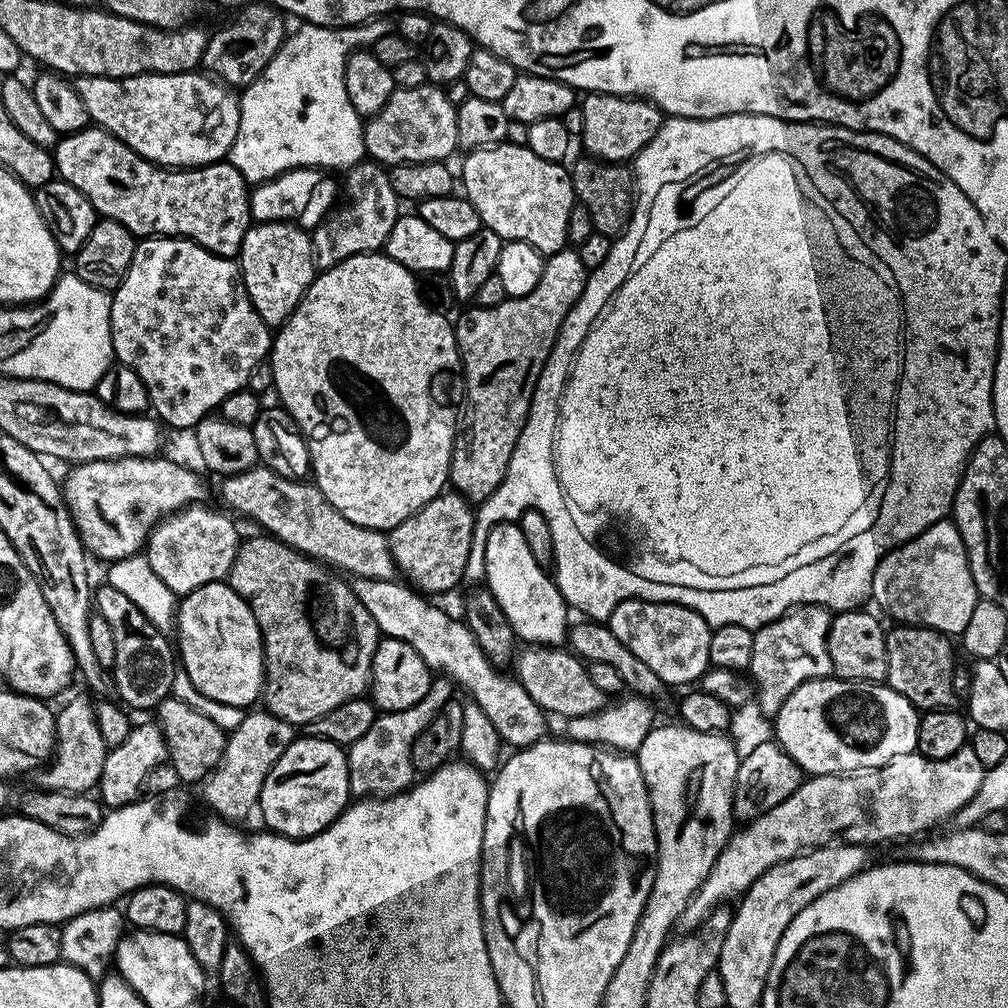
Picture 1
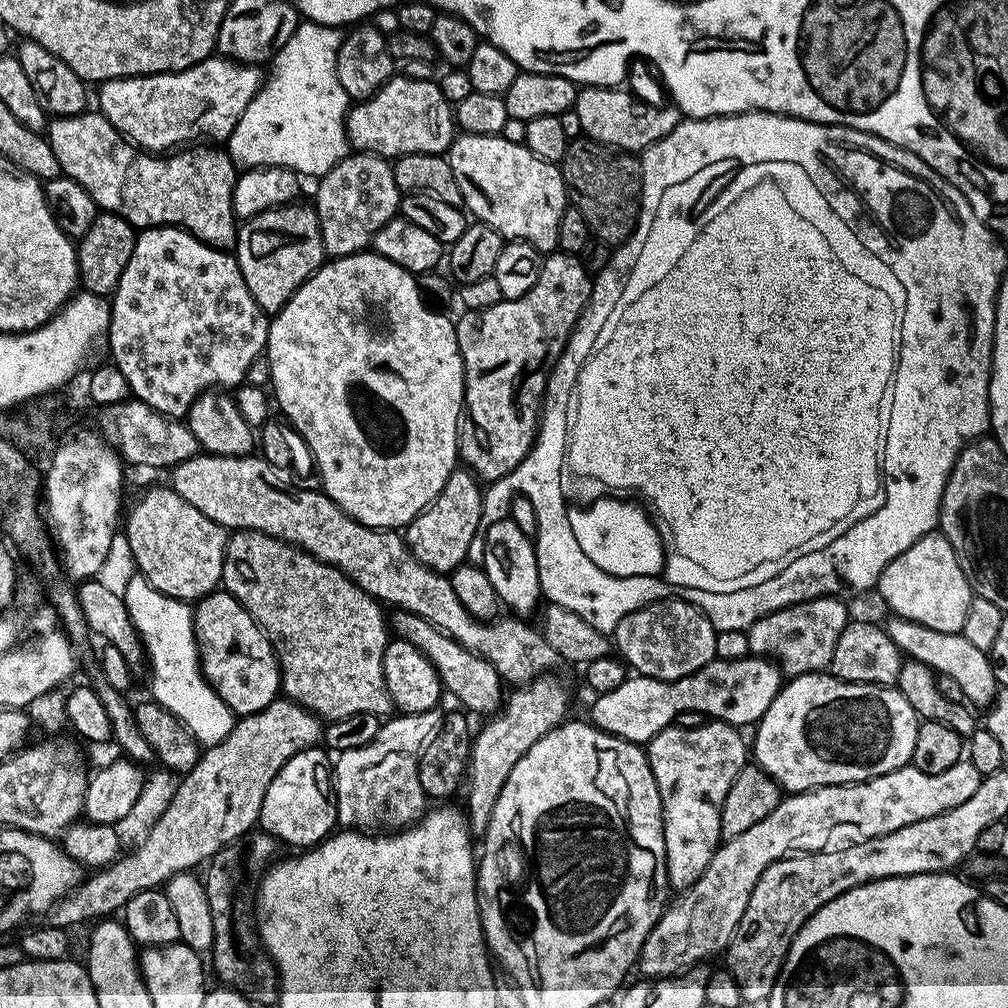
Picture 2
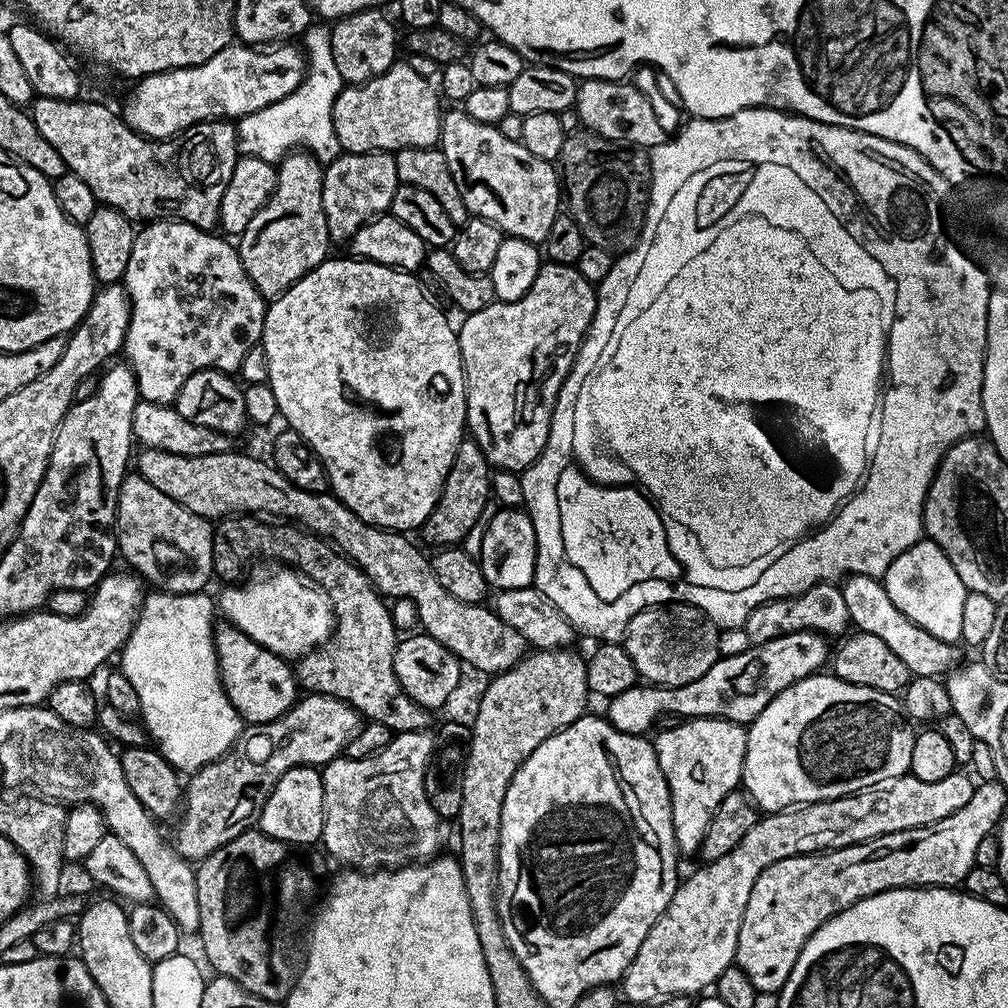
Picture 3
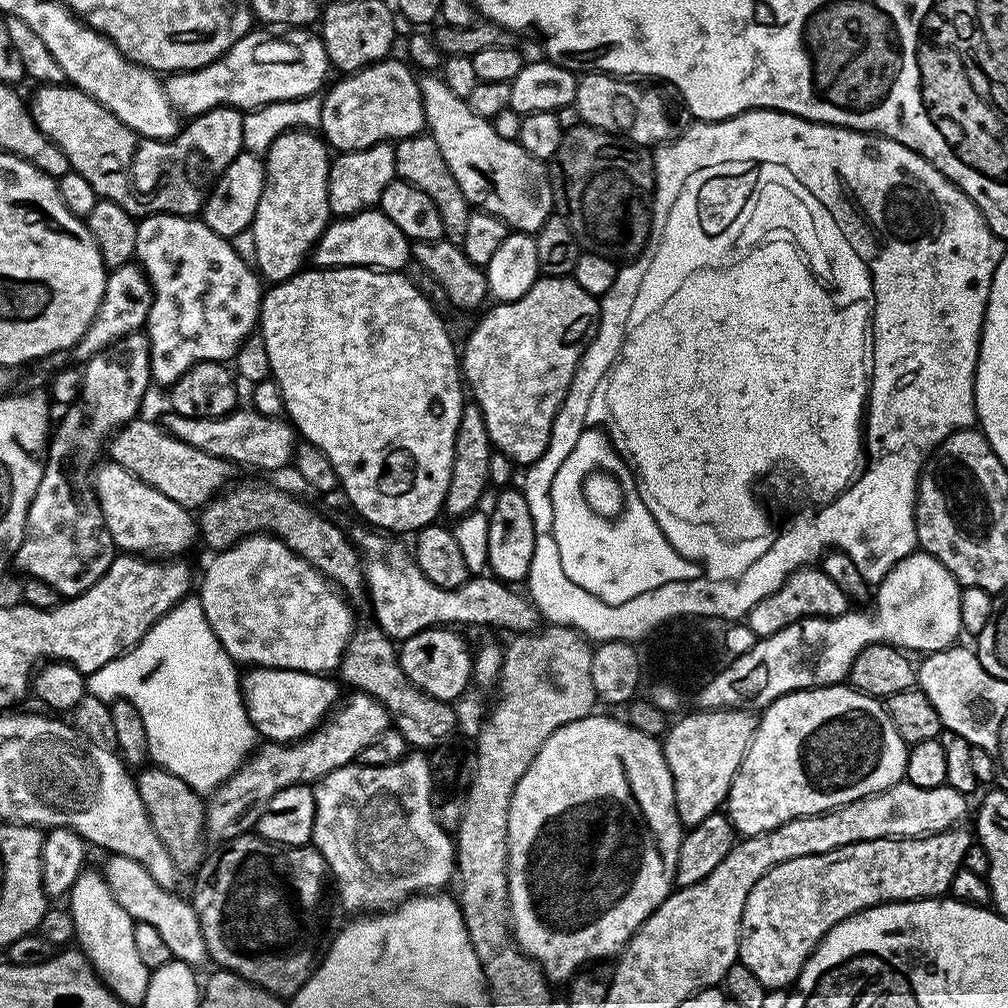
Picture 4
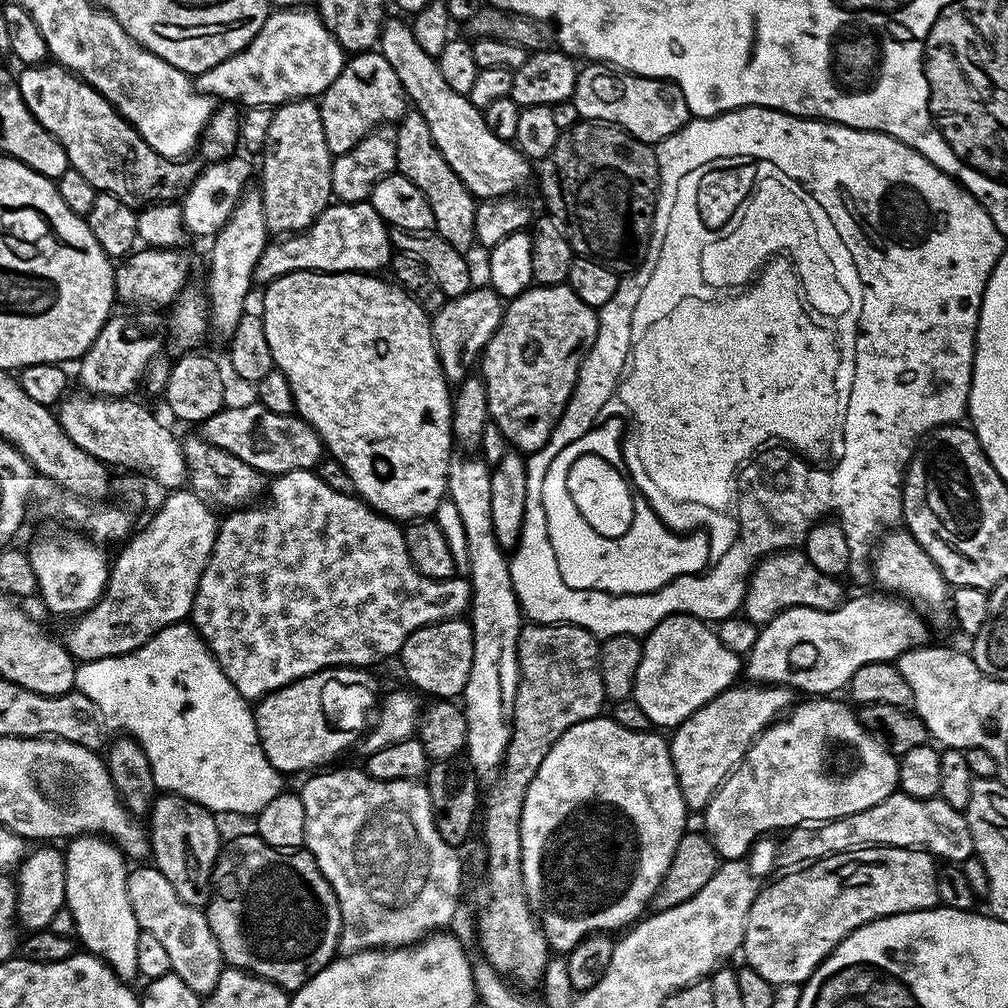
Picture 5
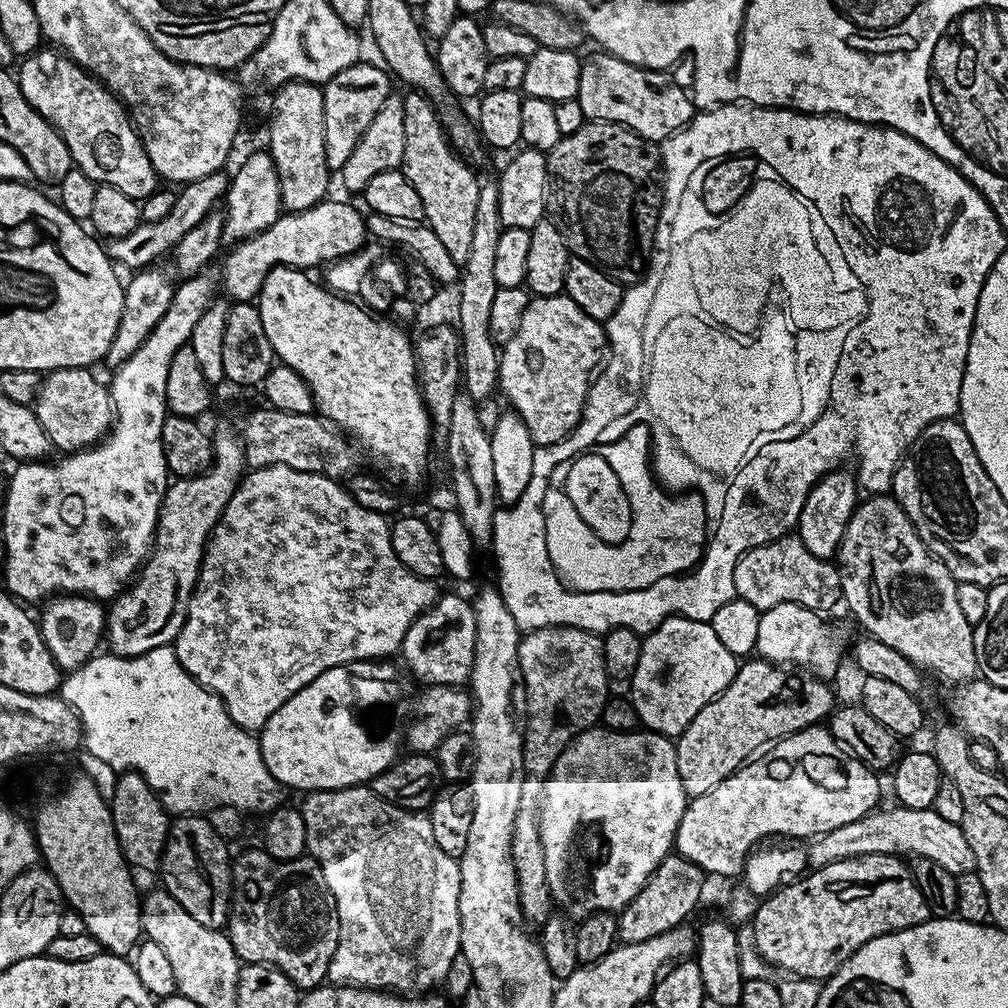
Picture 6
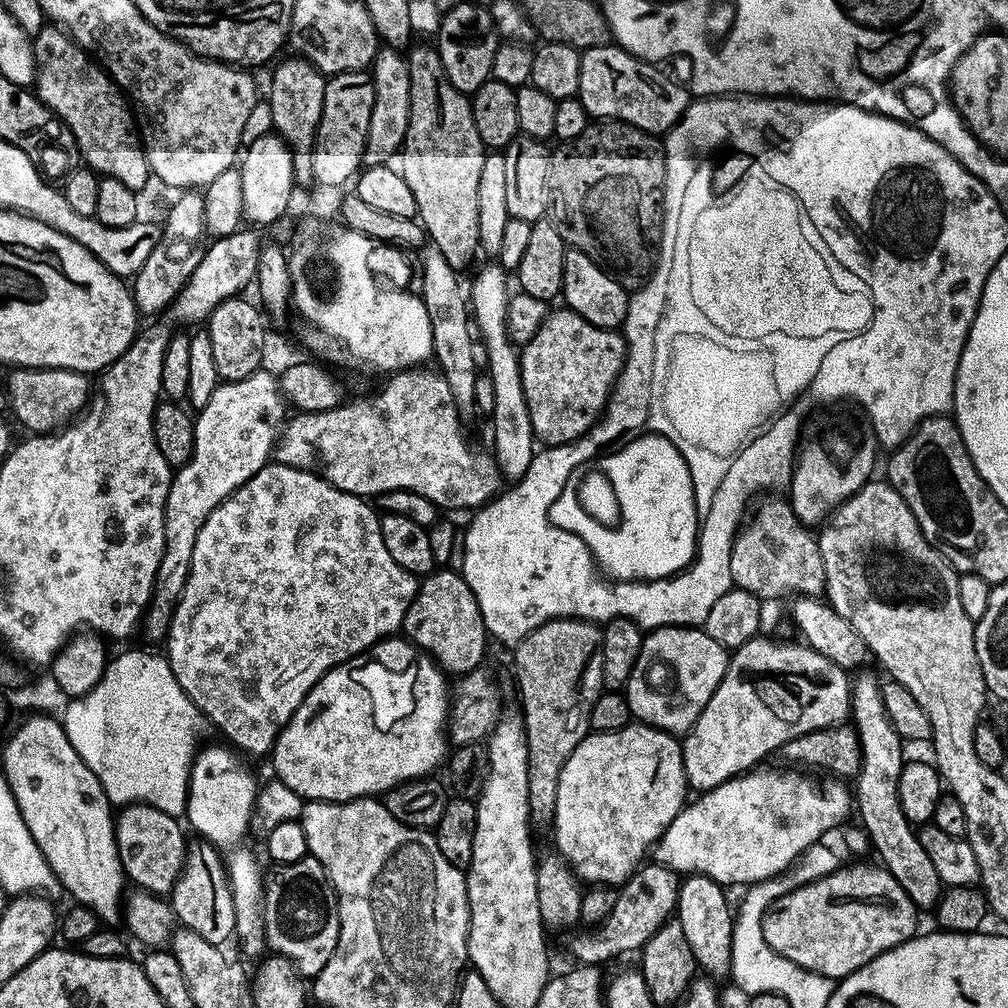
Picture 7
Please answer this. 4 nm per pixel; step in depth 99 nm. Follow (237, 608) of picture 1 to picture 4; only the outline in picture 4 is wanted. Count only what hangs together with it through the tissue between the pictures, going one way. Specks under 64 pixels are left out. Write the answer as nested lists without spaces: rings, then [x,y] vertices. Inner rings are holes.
[[[259,666],[249,667],[245,672],[248,673],[243,673],[242,676],[244,709],[248,711],[252,727],[268,742],[289,744],[292,741],[303,740],[321,725],[325,717],[329,715],[328,707],[336,700],[337,681],[328,680],[332,678],[325,678],[314,672],[289,672],[286,668],[261,668]]]

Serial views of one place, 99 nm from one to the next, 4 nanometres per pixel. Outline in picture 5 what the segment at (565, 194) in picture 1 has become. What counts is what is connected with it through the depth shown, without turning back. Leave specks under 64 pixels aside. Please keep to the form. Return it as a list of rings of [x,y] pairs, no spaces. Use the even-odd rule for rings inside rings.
[[[385,19],[378,51],[384,55],[386,62],[390,62],[390,66],[394,66],[394,74],[398,74],[398,82],[402,82],[411,107],[426,118],[426,126],[430,126],[430,134],[438,150],[442,150],[442,158],[450,162],[450,170],[462,178],[473,196],[480,200],[492,200],[495,196],[511,196],[521,191],[519,188],[534,172],[528,157],[520,152],[515,143],[497,138],[490,131],[490,126],[486,126],[483,111],[473,106],[467,95],[455,93],[450,88],[442,78],[437,57],[426,54],[426,50],[418,46],[407,19]]]

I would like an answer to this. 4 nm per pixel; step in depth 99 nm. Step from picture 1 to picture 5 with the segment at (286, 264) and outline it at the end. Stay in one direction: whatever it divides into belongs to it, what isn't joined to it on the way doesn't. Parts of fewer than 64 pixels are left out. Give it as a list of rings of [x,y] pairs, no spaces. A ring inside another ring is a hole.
[[[315,99],[289,100],[287,104],[281,104],[273,111],[260,158],[260,164],[258,160],[258,180],[260,176],[258,191],[262,198],[262,210],[269,233],[303,232],[316,221],[318,214],[325,212],[328,205],[333,203],[330,174],[334,157],[332,151],[326,146],[326,130],[322,130],[320,105]]]

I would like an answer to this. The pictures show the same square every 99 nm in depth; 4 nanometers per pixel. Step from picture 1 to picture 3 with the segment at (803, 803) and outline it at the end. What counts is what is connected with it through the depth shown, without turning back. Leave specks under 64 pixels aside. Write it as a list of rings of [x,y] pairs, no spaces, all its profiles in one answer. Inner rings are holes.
[[[952,772],[942,778],[942,782],[918,782],[918,778],[905,774],[842,798],[761,815],[730,854],[707,861],[700,866],[704,868],[677,883],[670,906],[666,906],[658,922],[650,926],[650,934],[646,934],[634,962],[630,962],[623,974],[623,999],[625,996],[632,1004],[651,1005],[670,996],[691,997],[692,992],[700,994],[711,989],[718,974],[736,959],[742,914],[746,902],[750,902],[750,890],[754,890],[754,882],[758,882],[758,874],[762,874],[766,866],[782,858],[819,854],[873,840],[882,834],[938,822],[970,802],[974,780],[971,775],[963,776],[962,772]]]

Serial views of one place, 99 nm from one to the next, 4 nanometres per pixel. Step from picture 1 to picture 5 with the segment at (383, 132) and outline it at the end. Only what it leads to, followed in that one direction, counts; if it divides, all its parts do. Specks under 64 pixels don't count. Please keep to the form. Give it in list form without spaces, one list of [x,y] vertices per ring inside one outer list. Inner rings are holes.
[[[378,50],[355,53],[345,63],[338,78],[330,82],[318,103],[322,130],[326,130],[326,146],[332,151],[333,157],[349,152],[376,128],[398,122],[410,108],[402,82],[398,82],[398,74],[394,74],[394,66],[390,66],[390,62],[386,62]]]

